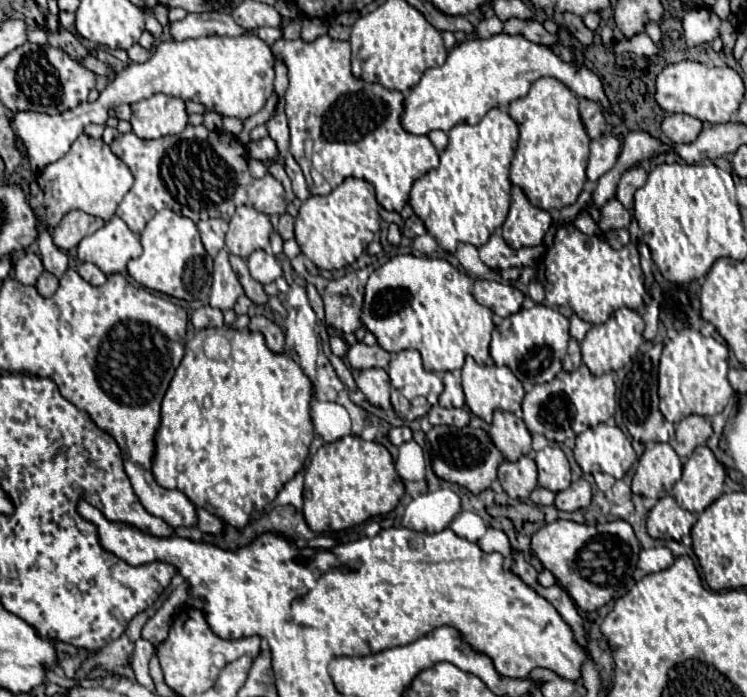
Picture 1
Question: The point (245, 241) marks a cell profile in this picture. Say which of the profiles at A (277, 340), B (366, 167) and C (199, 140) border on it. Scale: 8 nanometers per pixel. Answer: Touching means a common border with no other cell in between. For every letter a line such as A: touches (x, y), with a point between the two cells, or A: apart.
A: apart
B: apart
C: touches (253, 208)

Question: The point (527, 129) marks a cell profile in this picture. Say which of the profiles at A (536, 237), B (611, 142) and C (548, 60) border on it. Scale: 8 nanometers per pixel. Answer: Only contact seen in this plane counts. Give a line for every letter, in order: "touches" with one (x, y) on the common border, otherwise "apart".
A: touches (529, 200)
B: touches (587, 161)
C: touches (540, 78)

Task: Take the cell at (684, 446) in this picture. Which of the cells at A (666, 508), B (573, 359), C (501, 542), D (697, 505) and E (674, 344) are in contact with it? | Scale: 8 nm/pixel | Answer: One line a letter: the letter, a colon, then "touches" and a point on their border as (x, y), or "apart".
A: apart
B: apart
C: apart
D: touches (694, 450)
E: touches (688, 416)

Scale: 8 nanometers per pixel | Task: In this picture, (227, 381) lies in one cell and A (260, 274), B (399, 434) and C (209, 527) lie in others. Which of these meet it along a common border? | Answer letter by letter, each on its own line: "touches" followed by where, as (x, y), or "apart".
A: apart
B: apart
C: touches (212, 513)

